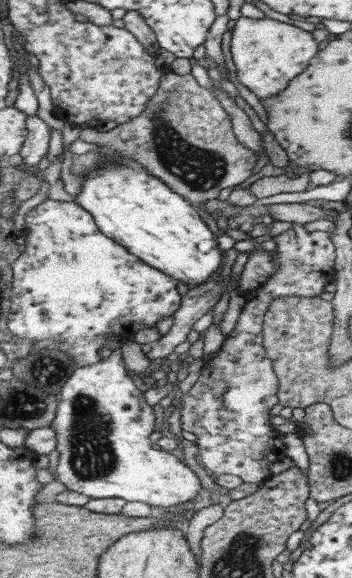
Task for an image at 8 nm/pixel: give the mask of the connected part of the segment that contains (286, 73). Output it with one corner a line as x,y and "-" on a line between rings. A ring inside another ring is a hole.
241,17
237,20
232,34
231,51
239,69
241,82
255,92
259,100
285,91
289,82
293,82
299,74
307,71
311,66
311,60
321,54
325,46
324,43
315,40
312,32
269,17

